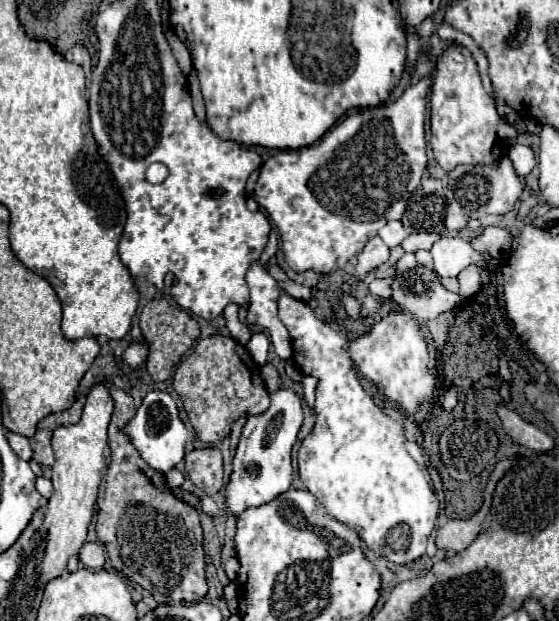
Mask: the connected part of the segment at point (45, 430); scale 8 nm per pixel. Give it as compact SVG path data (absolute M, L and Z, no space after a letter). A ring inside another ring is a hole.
M86 395L77 397L77 401L71 405L71 409L47 415L39 425L37 433L31 437L31 447L33 447L33 459L39 465L53 465L53 449L51 449L51 435L55 427L59 425L69 425L77 423L82 415L83 407L86 401Z

